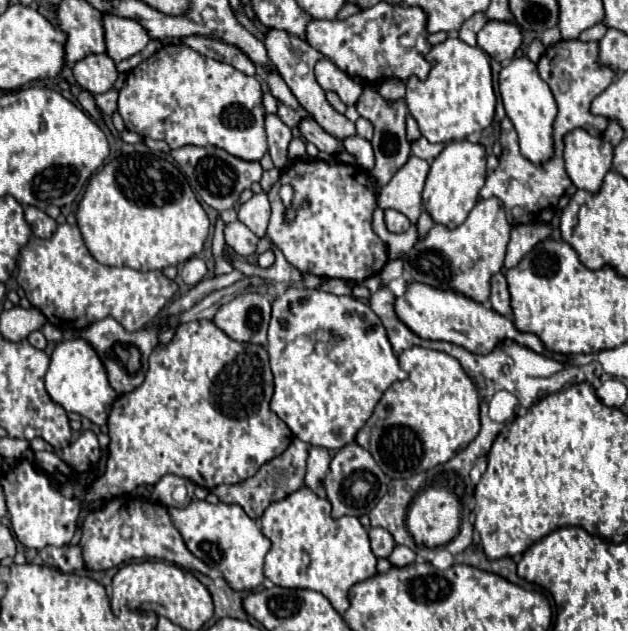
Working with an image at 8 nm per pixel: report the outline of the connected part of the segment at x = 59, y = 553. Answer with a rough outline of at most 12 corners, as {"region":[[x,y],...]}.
{"region":[[79,546],[45,548],[39,552],[47,566],[61,572],[83,570]]}

